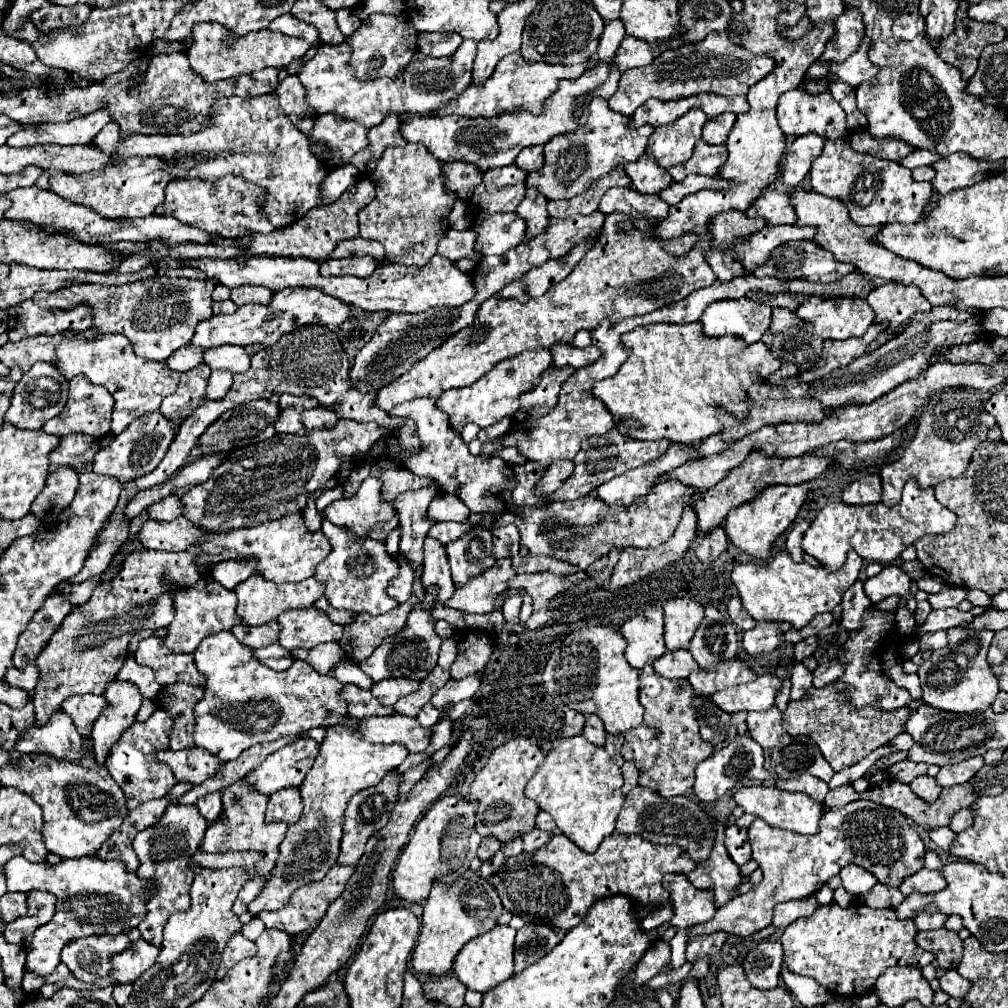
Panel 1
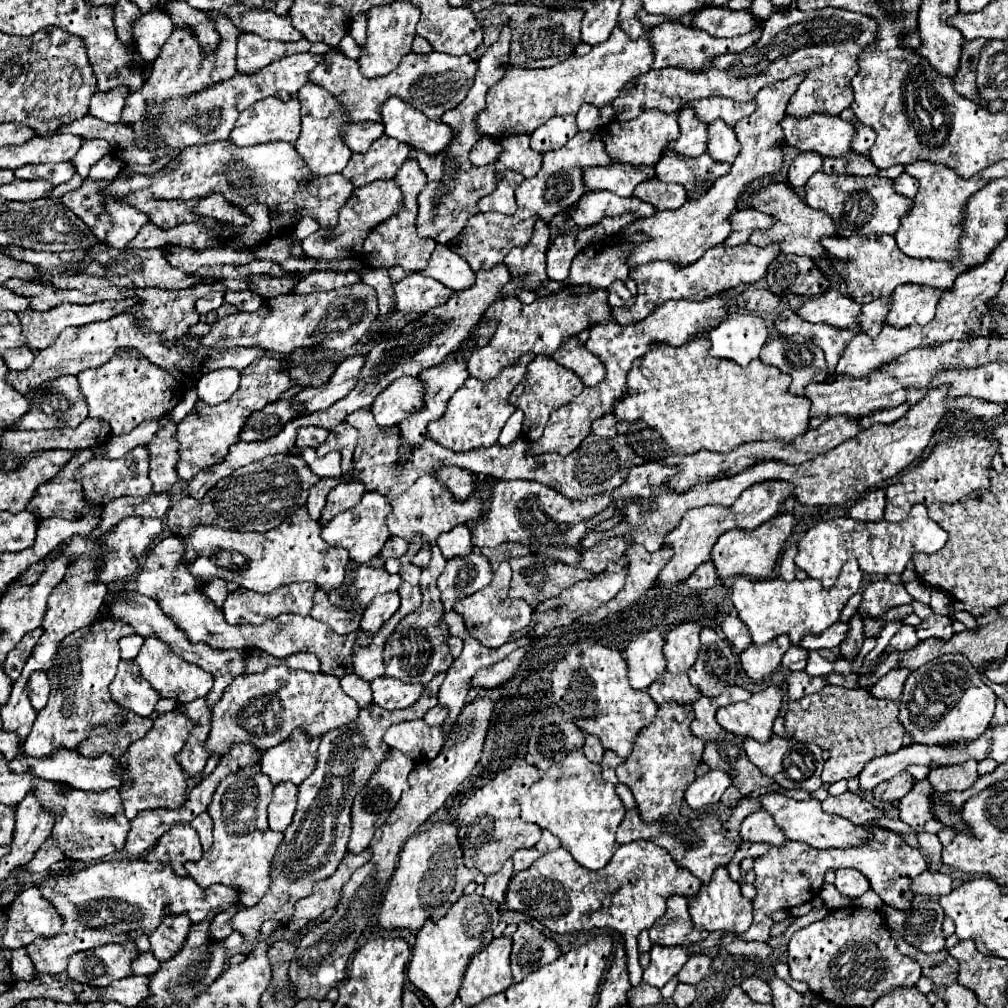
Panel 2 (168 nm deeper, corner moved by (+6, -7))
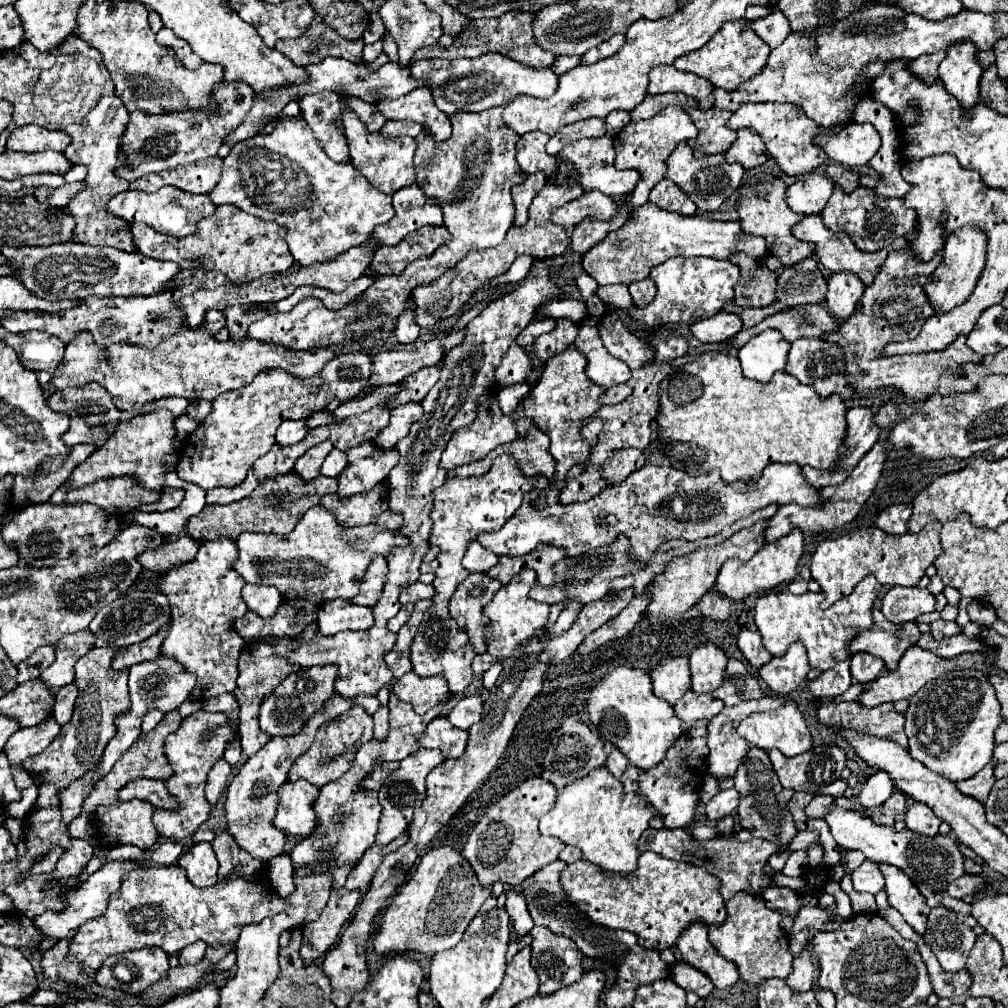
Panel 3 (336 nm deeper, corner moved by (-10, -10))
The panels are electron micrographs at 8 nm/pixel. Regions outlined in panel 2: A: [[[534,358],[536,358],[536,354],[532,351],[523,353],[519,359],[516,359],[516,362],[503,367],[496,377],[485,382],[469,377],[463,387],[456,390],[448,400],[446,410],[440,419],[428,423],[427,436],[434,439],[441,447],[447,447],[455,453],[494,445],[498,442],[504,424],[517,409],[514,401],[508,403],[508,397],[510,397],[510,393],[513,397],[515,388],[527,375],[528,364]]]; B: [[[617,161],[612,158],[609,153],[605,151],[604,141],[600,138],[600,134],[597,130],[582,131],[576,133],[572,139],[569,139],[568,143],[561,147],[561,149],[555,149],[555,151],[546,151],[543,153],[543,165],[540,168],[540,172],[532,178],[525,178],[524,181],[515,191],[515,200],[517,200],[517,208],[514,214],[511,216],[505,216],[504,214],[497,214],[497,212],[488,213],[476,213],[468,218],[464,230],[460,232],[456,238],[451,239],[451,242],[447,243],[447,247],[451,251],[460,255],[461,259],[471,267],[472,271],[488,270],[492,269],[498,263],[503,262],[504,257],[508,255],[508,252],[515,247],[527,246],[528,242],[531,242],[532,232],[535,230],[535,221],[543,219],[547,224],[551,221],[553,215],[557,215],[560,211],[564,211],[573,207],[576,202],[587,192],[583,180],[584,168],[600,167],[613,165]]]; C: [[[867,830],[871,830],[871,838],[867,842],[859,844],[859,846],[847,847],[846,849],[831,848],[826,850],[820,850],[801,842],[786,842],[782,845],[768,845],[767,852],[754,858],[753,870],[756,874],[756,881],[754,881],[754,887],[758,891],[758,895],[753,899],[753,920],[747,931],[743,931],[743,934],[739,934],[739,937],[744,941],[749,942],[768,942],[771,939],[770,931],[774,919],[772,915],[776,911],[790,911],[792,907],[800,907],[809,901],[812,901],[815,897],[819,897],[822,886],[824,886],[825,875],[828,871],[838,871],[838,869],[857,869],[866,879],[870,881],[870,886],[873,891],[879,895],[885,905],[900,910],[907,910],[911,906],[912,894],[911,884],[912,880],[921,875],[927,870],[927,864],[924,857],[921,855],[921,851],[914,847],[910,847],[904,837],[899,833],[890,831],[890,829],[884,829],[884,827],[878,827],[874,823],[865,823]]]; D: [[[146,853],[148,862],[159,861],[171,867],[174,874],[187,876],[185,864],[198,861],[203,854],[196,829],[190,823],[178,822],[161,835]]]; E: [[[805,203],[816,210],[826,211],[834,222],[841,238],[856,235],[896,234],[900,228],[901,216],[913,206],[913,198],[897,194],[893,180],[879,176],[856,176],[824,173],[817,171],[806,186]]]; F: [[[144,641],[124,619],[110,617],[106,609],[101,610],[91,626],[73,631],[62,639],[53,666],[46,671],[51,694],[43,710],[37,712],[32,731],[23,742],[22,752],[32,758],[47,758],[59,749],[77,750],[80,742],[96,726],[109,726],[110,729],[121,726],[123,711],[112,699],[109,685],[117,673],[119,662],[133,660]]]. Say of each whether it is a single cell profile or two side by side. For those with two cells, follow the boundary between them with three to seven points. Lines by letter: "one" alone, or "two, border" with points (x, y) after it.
A: one
B: one
C: one
D: one
E: one
F: two, border (135, 634), (128, 634), (119, 640), (118, 647), (121, 659)

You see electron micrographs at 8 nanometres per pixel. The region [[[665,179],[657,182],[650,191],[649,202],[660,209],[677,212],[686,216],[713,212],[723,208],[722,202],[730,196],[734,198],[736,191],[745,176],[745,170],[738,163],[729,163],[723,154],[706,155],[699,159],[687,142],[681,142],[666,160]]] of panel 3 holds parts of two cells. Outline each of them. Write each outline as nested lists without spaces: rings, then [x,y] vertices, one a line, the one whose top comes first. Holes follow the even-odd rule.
[[[681,142],[666,160],[665,179],[674,182],[678,189],[692,199],[698,209],[698,214],[713,212],[723,208],[722,202],[730,196],[734,198],[736,191],[745,176],[745,170],[738,163],[729,163],[723,154],[706,155],[699,159],[687,142]]]
[[[663,179],[652,187],[649,202],[657,204],[660,209],[669,210],[669,212],[677,212],[686,216],[698,214],[698,209],[692,199],[668,179]]]

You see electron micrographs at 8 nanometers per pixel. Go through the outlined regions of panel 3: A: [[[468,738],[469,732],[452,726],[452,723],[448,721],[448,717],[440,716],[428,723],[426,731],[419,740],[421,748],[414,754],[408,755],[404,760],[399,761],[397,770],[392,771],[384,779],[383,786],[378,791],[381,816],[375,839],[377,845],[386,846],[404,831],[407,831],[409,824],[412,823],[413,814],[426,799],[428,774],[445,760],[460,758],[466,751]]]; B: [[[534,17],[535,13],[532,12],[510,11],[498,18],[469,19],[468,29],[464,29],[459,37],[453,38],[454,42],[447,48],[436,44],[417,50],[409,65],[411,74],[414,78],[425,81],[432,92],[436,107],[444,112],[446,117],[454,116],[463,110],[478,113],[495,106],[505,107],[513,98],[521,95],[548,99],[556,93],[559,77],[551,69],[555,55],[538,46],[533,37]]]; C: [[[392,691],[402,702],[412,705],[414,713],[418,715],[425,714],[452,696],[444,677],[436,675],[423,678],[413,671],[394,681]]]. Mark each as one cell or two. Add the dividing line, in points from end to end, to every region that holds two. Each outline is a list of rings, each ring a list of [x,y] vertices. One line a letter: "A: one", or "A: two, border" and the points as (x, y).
A: two, border (421, 747), (437, 748), (446, 759)
B: two, border (411, 63), (424, 58), (451, 59), (498, 52), (521, 64), (550, 68)
C: one

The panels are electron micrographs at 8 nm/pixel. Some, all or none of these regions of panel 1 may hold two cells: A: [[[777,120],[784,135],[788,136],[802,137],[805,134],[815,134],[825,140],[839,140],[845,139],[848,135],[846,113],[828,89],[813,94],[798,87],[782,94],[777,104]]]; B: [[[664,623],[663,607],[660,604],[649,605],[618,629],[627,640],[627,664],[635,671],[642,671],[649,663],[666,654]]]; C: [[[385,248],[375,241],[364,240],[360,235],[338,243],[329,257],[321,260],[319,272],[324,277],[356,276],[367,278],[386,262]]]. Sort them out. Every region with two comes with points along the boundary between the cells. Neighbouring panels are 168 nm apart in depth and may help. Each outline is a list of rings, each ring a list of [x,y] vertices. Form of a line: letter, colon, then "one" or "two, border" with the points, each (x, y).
A: one
B: one
C: two, border (327, 258), (350, 258), (367, 255), (378, 265)

